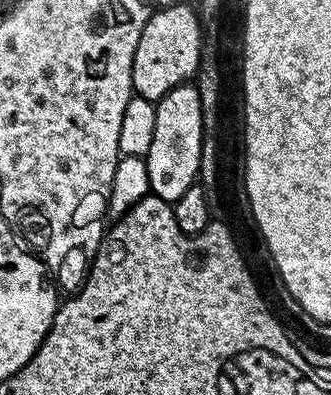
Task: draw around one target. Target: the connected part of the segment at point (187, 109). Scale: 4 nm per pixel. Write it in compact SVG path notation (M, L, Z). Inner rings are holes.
M191 82L175 87L155 104L156 116L152 119L152 140L148 143L148 185L151 194L162 197L162 201L174 204L186 189L194 186L198 179L199 159L203 145L202 105L199 104L199 89Z

